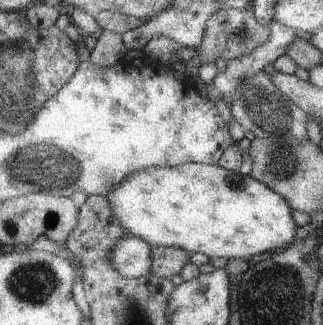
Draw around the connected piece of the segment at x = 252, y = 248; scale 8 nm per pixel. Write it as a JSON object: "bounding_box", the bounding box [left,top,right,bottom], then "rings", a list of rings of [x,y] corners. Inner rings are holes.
{"bounding_box":[105,163,296,259],"rings":[[[185,163],[174,167],[150,168],[125,177],[105,197],[121,228],[152,247],[179,247],[188,253],[200,252],[208,259],[259,258],[294,240],[296,222],[286,200],[249,175],[228,171],[217,165]]]}

